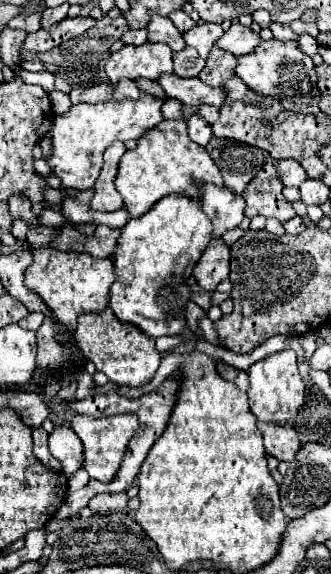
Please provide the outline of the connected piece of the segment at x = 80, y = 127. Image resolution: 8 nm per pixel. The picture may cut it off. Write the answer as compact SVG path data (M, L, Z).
M140 94L136 100L124 98L122 102L98 102L98 104L76 104L66 114L54 118L52 126L52 148L54 154L48 158L48 166L52 172L62 180L62 186L88 190L94 186L100 168L102 168L102 154L106 146L116 140L138 140L144 132L154 128L164 120L162 116L162 98L152 94Z

